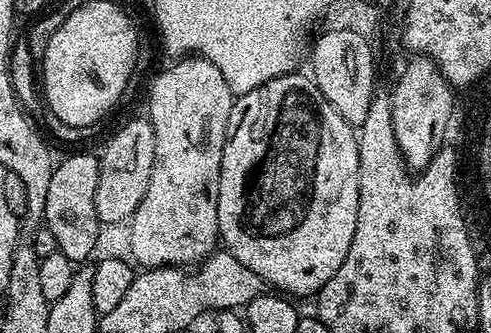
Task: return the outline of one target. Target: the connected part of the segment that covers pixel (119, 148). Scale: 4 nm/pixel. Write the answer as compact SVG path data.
M148 117L133 118L109 143L105 146L105 151L100 151L99 161L101 171L99 172L99 188L95 188L95 212L99 216L102 224L109 222L126 221L127 216L132 216L135 208L139 208L139 204L143 200L143 196L147 193L147 184L151 184L151 172L155 164L155 132L153 126L149 123Z

